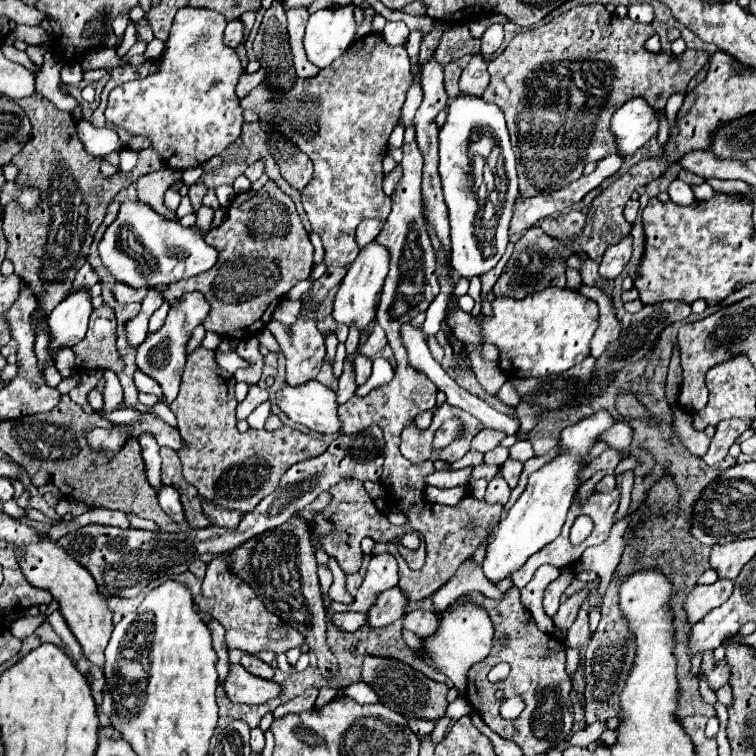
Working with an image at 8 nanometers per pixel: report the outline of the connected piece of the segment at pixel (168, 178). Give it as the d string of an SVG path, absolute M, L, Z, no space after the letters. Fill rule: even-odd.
M164 166L158 172L142 176L138 180L138 198L142 202L146 202L150 208L154 208L158 214L162 214L168 219L174 219L176 217L175 212L168 210L164 206L164 194L162 194L162 191L166 191L167 183L181 180L182 174L183 171L181 170L173 170L168 166Z

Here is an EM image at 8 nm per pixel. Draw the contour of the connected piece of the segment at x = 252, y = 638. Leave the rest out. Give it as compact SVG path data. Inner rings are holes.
M212 560L208 564L206 576L202 580L202 600L198 602L198 608L204 616L216 618L224 626L228 648L238 648L246 654L258 654L262 650L280 654L304 644L302 634L294 628L288 628L288 624L282 622L276 614L270 614L252 588L228 572L224 560Z

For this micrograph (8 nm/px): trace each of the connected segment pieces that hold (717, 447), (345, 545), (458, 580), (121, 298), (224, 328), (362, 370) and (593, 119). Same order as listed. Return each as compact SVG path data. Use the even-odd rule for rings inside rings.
M724 420L724 422L718 422L716 424L716 434L712 438L712 444L708 448L708 452L702 456L702 460L708 464L708 466L714 466L718 464L726 454L728 454L728 448L734 444L734 440L744 432L748 430L752 420Z
M352 478L340 480L336 486L332 486L330 496L332 496L330 506L326 506L320 514L316 514L316 518L312 518L308 522L308 528L310 528L310 538L312 538L314 548L316 548L316 542L320 540L326 554L338 562L338 566L344 570L344 574L354 574L360 570L362 558L364 558L362 548L360 548L362 538L368 536L376 542L390 542L396 536L400 536L402 532L412 532L410 530L412 526L408 526L408 524L404 524L404 526L390 524L386 514L374 506L372 498L366 494L362 482L356 482Z
M468 558L466 562L462 562L462 566L458 566L456 574L432 594L436 612L444 612L460 596L470 594L470 592L482 592L488 598L500 598L500 590L484 578L482 568L474 562L474 558Z
M116 284L114 288L112 288L112 294L114 294L114 298L118 300L118 302L124 302L124 304L128 304L128 302L142 302L144 300L144 296L148 294L148 288L130 288L130 286L126 286L126 284Z
M266 182L258 192L248 190L238 194L228 208L226 222L210 230L204 238L208 246L220 250L216 266L204 274L166 286L160 294L164 302L174 306L184 292L202 292L210 302L210 314L202 326L226 338L242 340L262 330L284 294L296 282L308 278L314 264L314 246L298 218L296 206L274 182Z
M358 354L356 360L354 360L354 372L356 372L356 384L362 386L372 374L372 360Z
M582 4L582 6L576 6L572 8L570 12L566 14L560 14L558 18L550 20L548 24L542 24L542 26L536 26L536 28L530 28L530 30L524 30L520 34L516 34L510 44L506 46L506 50L492 58L488 62L488 72L490 72L490 84L486 88L486 92L482 94L482 98L486 102L494 102L496 106L500 106L500 110L504 112L506 116L506 122L508 122L508 132L510 132L510 142L512 142L512 148L514 148L514 154L516 154L516 170L518 170L518 182L520 182L520 194L522 196L536 196L536 194L550 194L550 192L556 192L564 186L568 186L570 182L574 182L576 178L582 176L582 170L588 162L598 162L602 160L604 156L608 154L614 154L616 152L616 144L614 144L614 136L610 134L608 126L610 126L610 118L612 114L628 100L640 96L644 98L654 110L662 110L666 106L666 100L674 94L674 92L686 92L686 86L688 82L706 66L706 62L710 60L710 54L706 50L686 50L682 56L672 56L672 54L664 54L664 52L658 52L658 54L652 54L644 48L644 42L646 42L646 33L655 31L651 24L643 24L633 22L628 16L616 16L616 14L608 14L606 8L602 4Z

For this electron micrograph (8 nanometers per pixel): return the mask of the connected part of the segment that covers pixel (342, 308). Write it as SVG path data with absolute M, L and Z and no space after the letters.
M370 242L364 250L360 250L360 254L358 254L356 260L352 262L350 270L346 272L346 276L344 276L340 288L338 288L336 300L334 300L332 318L334 318L338 324L346 324L346 326L354 324L360 334L368 330L368 324L376 318L378 294L380 294L382 284L384 284L384 278L386 278L386 274L388 274L388 262L390 262L388 250L382 248L382 246L376 244L376 242Z

